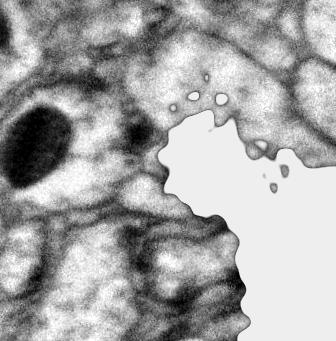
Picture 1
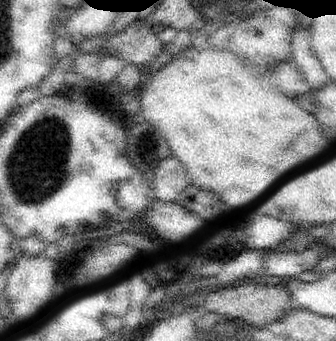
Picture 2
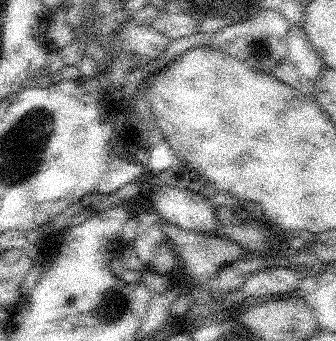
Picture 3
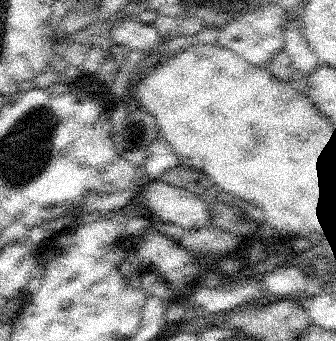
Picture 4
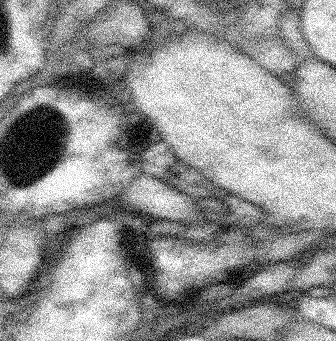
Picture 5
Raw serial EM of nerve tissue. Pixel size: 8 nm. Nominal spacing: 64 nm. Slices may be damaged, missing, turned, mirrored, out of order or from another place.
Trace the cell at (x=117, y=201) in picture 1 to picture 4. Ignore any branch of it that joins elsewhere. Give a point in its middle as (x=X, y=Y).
(x=177, y=207)

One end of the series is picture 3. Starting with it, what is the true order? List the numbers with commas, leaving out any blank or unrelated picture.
3, 4, 2, 5, 1

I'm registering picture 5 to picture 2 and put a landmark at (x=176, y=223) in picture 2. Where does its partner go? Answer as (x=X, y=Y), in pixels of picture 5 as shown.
(x=160, y=198)

